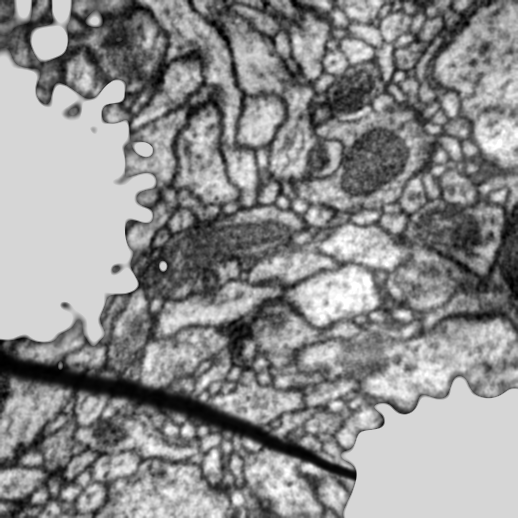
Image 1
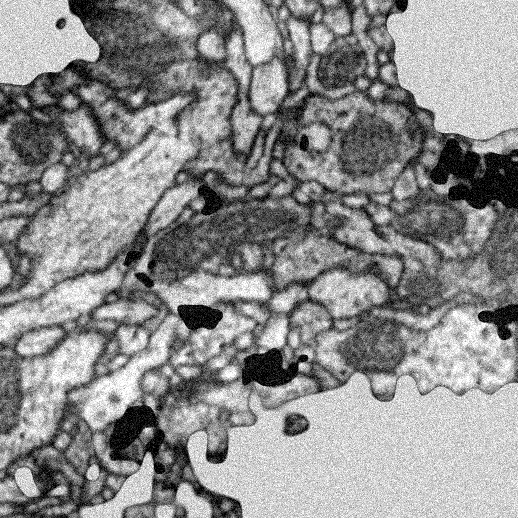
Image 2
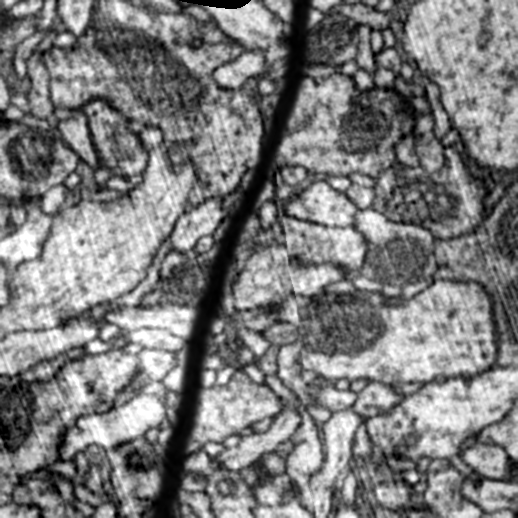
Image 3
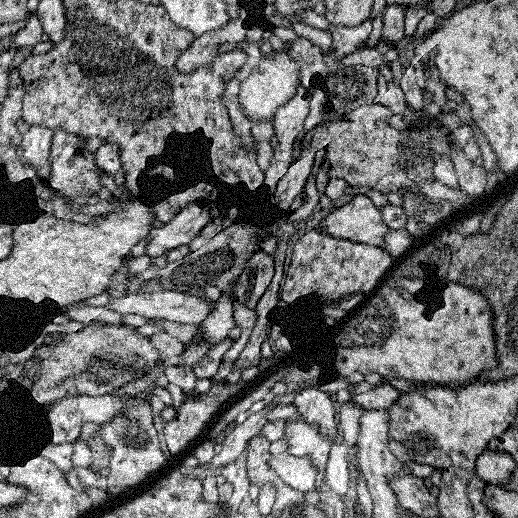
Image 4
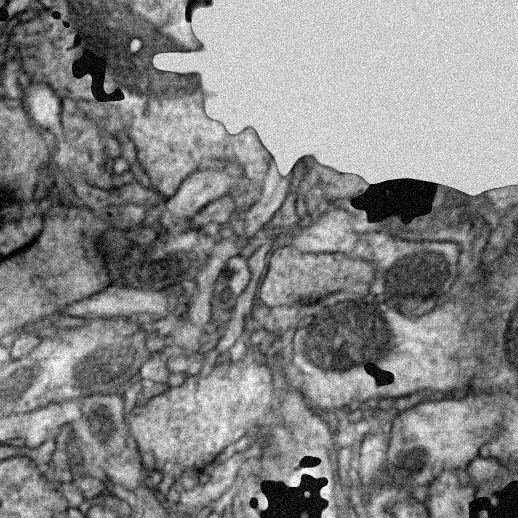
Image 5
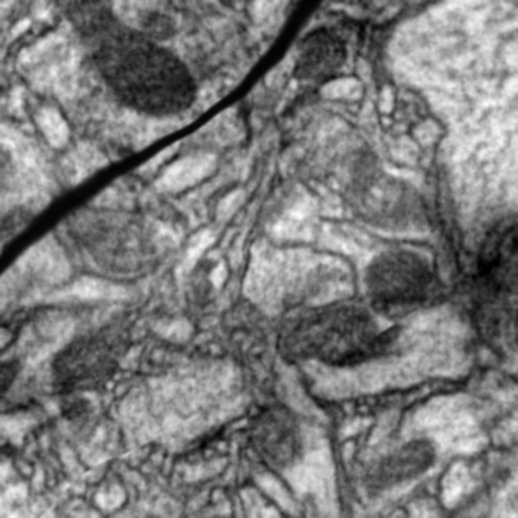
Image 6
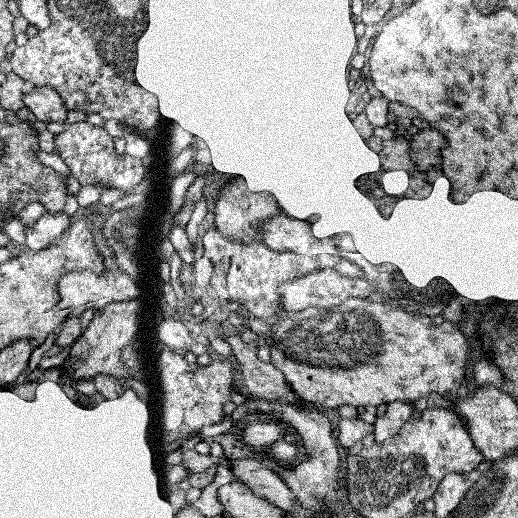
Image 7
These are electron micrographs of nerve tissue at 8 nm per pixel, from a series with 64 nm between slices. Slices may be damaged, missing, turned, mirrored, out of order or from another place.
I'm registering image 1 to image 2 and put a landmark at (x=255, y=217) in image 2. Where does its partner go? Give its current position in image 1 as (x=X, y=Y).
(x=233, y=233)

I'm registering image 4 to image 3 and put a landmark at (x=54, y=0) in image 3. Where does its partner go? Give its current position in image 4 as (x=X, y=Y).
(x=40, y=8)

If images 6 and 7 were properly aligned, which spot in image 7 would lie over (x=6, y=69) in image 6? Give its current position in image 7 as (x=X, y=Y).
(x=3, y=67)

